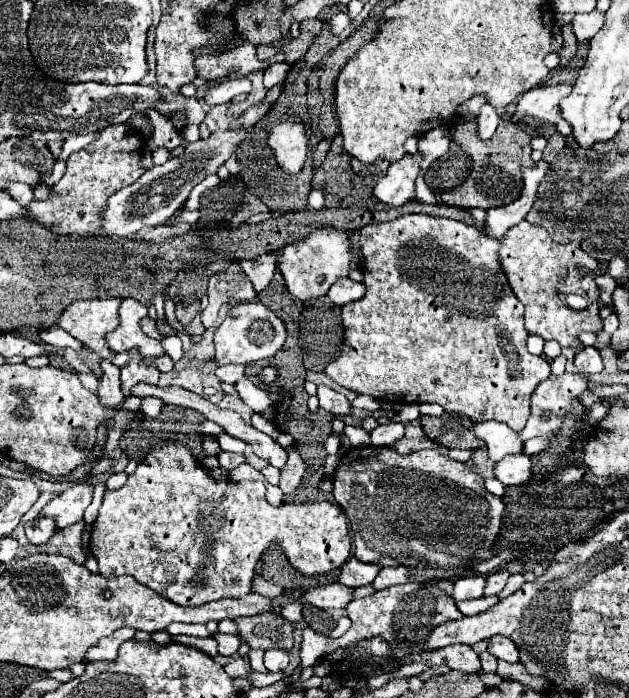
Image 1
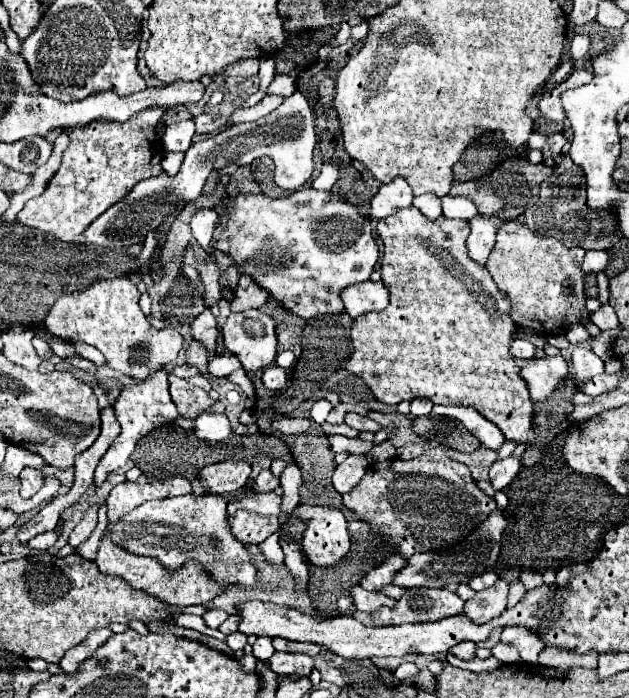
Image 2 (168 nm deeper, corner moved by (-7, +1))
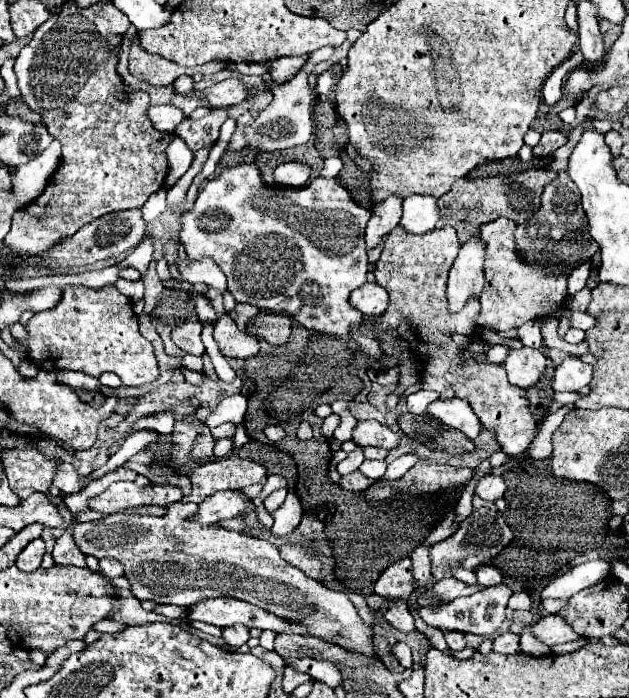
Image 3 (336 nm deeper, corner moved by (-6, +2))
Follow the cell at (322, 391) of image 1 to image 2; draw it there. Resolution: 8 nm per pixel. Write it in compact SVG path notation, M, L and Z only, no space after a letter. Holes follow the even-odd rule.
M346 414L346 424L352 426L358 432L380 432L382 426L376 424L374 420L370 420L368 416L360 416L360 414Z

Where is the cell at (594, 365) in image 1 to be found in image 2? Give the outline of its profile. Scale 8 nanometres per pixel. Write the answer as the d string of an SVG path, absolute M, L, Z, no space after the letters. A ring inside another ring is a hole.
M578 346L574 352L572 352L572 368L574 368L574 382L576 386L582 386L584 382L588 382L590 378L598 376L604 372L604 362L590 350L590 348L584 348L584 346Z

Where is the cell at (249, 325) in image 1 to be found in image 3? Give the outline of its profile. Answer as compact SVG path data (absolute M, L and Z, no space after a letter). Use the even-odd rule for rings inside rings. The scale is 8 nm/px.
M229 315L217 319L213 337L225 357L249 359L259 353L259 339L249 335L245 329L239 329Z

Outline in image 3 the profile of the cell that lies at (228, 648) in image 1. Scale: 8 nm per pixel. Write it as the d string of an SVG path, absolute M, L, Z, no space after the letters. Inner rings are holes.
M231 625L223 629L223 639L231 645L231 647L241 647L249 641L249 629L245 625Z

